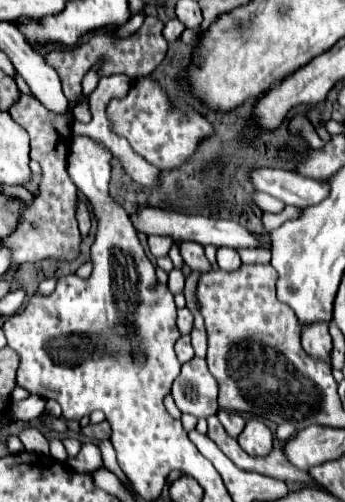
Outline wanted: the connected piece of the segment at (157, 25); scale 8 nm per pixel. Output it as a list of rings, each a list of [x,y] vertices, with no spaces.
[[[155,17],[155,23],[151,19],[145,19],[143,25],[139,27],[139,31],[135,31],[129,37],[115,37],[110,31],[109,33],[95,33],[86,42],[80,42],[75,47],[67,49],[55,49],[47,55],[43,55],[43,59],[57,71],[61,85],[63,85],[63,93],[67,95],[67,101],[71,107],[77,105],[77,99],[82,94],[82,80],[94,65],[99,64],[98,75],[115,75],[115,73],[125,73],[131,79],[139,79],[145,77],[147,73],[151,73],[163,59],[167,53],[167,41],[161,35],[163,29],[163,21],[159,17]]]

